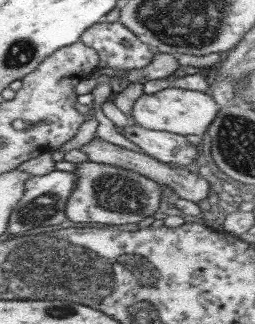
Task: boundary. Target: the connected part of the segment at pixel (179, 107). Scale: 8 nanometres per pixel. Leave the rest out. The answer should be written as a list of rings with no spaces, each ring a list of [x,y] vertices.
[[[172,85],[171,88],[163,89],[153,95],[141,95],[131,109],[131,117],[135,120],[135,124],[144,129],[168,132],[183,137],[185,135],[202,137],[215,121],[215,116],[219,115],[219,109],[215,99],[204,92],[185,90]]]

